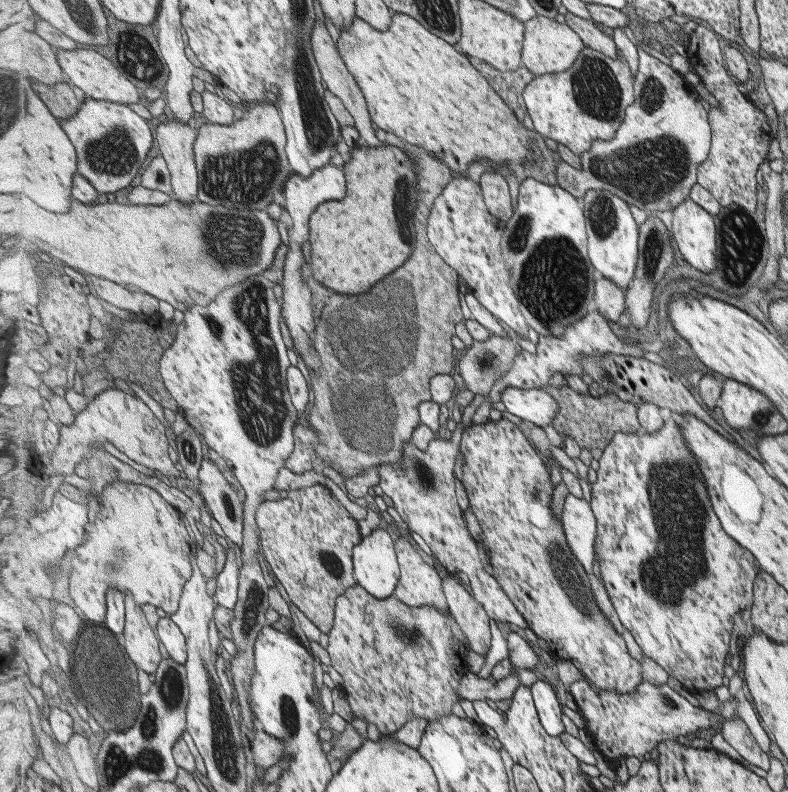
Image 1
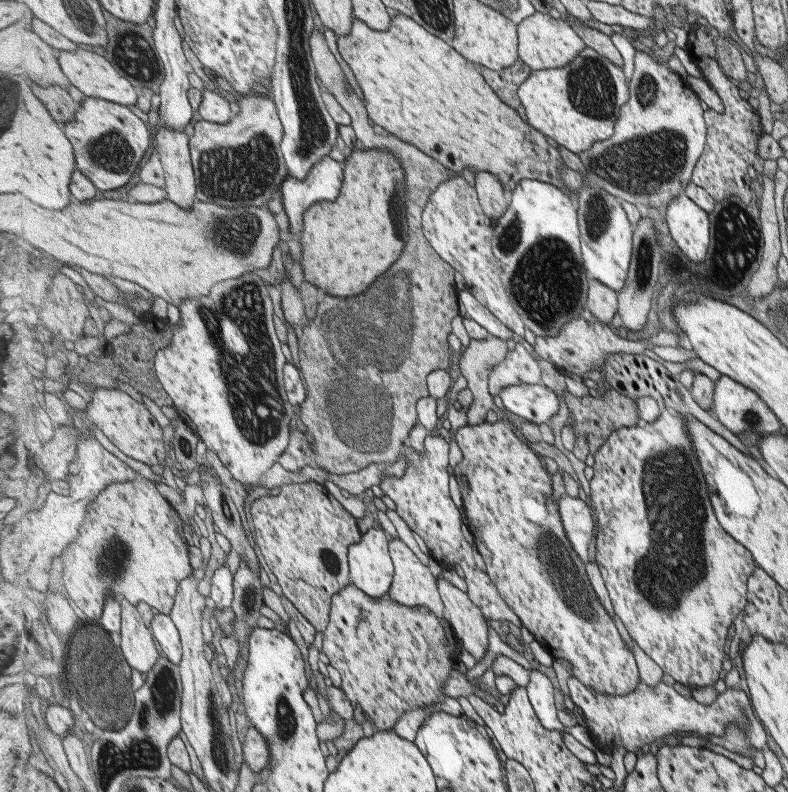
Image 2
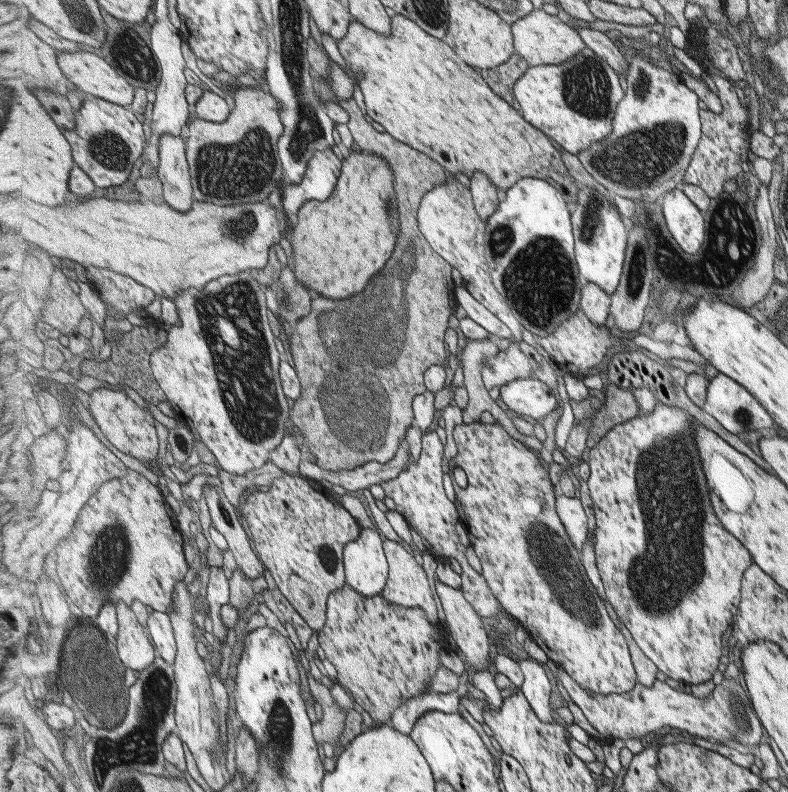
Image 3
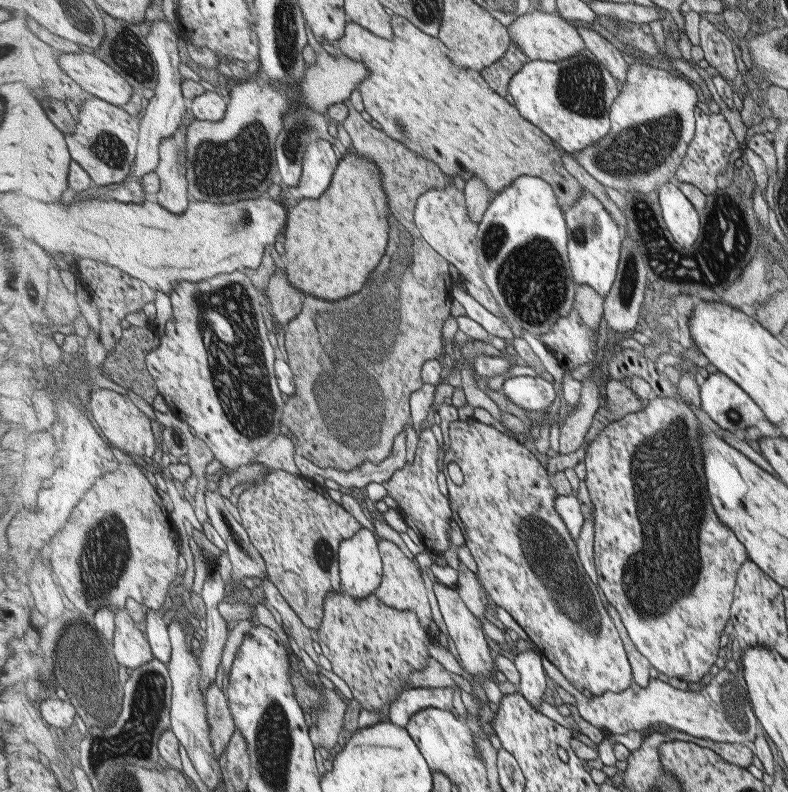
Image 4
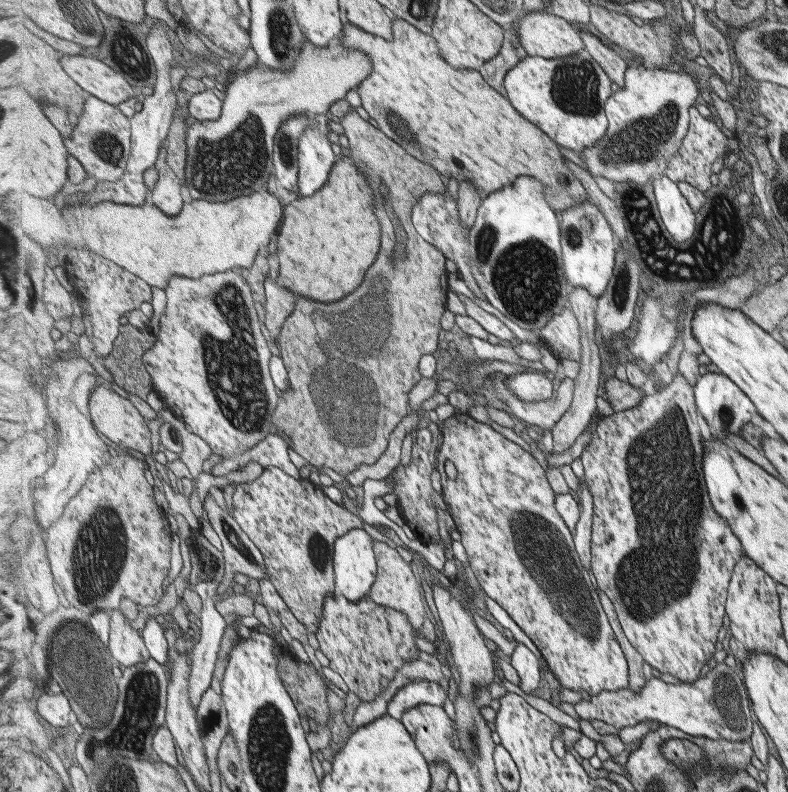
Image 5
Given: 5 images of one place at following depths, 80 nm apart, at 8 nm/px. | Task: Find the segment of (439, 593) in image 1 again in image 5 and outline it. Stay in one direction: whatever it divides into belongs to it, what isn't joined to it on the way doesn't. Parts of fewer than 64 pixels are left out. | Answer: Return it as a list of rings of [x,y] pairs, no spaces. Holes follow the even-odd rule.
[[[374,541],[374,549],[379,559],[379,577],[376,584],[372,587],[369,596],[383,606],[404,612],[414,627],[423,628],[425,624],[425,604],[423,604],[423,590],[421,590],[421,582],[415,578],[413,568],[409,562],[403,560],[403,556],[391,548],[385,542]]]

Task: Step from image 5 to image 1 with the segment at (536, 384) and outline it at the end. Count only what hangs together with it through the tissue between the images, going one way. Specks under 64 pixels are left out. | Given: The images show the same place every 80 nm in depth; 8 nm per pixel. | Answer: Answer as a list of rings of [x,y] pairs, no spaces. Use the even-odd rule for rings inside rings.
[[[507,387],[502,403],[508,412],[537,426],[553,425],[558,414],[558,402],[545,388]]]

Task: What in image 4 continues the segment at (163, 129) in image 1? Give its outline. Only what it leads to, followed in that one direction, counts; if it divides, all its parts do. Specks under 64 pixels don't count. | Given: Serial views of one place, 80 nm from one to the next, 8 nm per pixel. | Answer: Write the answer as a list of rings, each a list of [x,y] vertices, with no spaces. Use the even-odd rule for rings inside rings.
[[[175,137],[162,140],[156,174],[160,180],[157,202],[175,214],[183,214],[189,208],[191,194],[186,171],[180,161],[180,144]]]

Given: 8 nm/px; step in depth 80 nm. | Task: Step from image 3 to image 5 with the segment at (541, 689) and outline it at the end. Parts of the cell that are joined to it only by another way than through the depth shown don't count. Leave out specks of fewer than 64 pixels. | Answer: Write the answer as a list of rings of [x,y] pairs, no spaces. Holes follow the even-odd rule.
[[[518,643],[511,655],[511,664],[518,670],[521,677],[520,688],[531,694],[541,686],[543,680],[542,664],[540,659],[525,646]]]

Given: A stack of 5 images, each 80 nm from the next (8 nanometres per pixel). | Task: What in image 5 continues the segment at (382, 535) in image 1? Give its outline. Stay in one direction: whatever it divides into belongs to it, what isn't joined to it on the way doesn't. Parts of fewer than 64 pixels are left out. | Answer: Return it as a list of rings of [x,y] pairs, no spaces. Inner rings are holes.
[[[349,530],[336,540],[336,593],[353,602],[369,596],[379,577],[379,559],[367,530]]]

